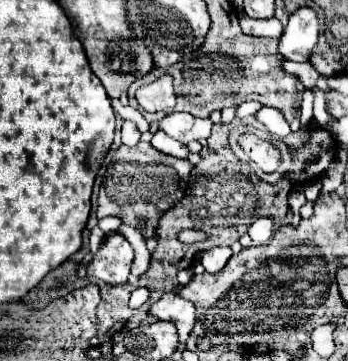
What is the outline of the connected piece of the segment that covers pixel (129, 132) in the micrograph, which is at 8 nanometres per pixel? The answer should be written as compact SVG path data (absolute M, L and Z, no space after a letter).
M124 121L122 123L122 143L124 145L128 145L128 147L134 147L138 141L140 141L140 131L138 131L138 127L132 123L132 121Z

